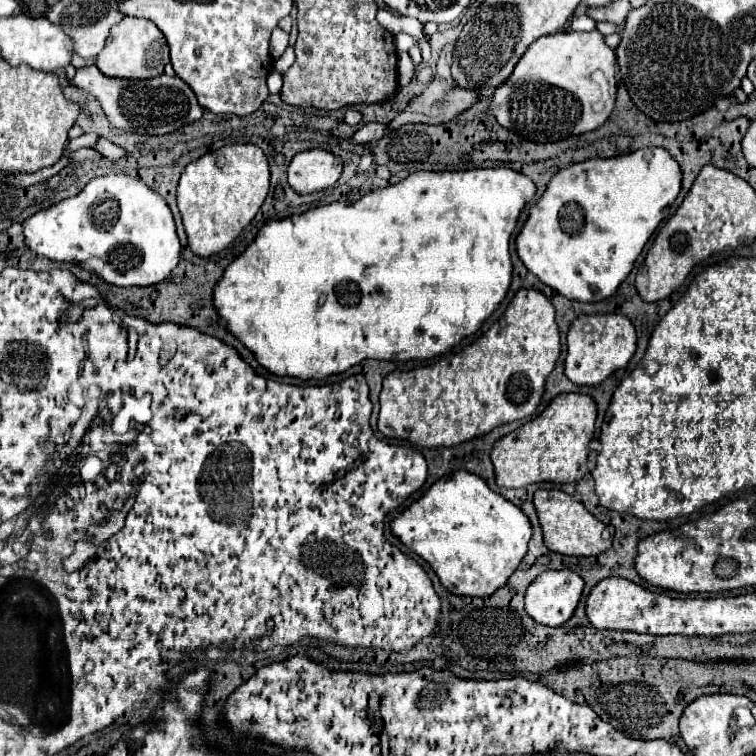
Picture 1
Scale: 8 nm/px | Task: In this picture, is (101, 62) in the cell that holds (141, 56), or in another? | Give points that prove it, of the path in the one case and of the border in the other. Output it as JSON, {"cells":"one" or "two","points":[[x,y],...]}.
{"cells":"one","points":[[121,51]]}

